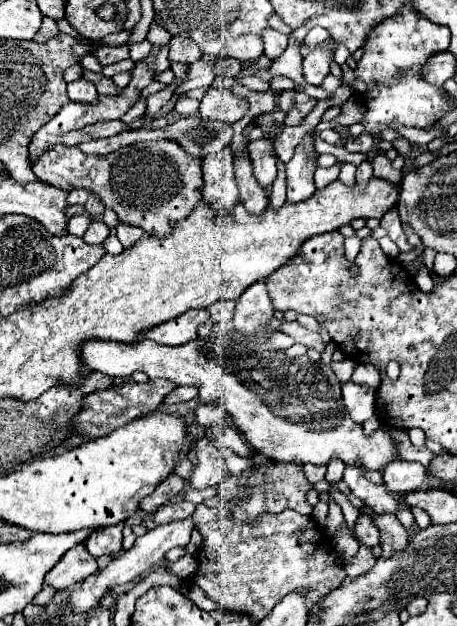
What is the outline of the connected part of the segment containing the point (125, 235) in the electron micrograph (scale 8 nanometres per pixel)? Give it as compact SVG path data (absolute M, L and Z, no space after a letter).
M119 225L117 227L117 237L119 237L119 241L123 243L123 247L125 249L129 249L129 247L133 247L135 245L135 241L139 241L141 237L143 237L143 229L135 229L135 227L131 227L131 225Z

